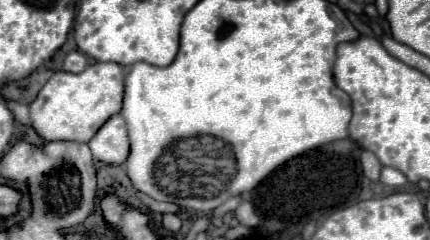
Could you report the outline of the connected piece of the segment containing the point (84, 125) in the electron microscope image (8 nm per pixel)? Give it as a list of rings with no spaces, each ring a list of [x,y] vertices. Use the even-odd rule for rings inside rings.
[[[95,62],[83,72],[73,74],[59,70],[55,72],[35,102],[29,106],[31,124],[43,140],[75,140],[89,142],[97,130],[115,114],[121,112],[123,92],[125,92],[127,68],[115,62]]]

